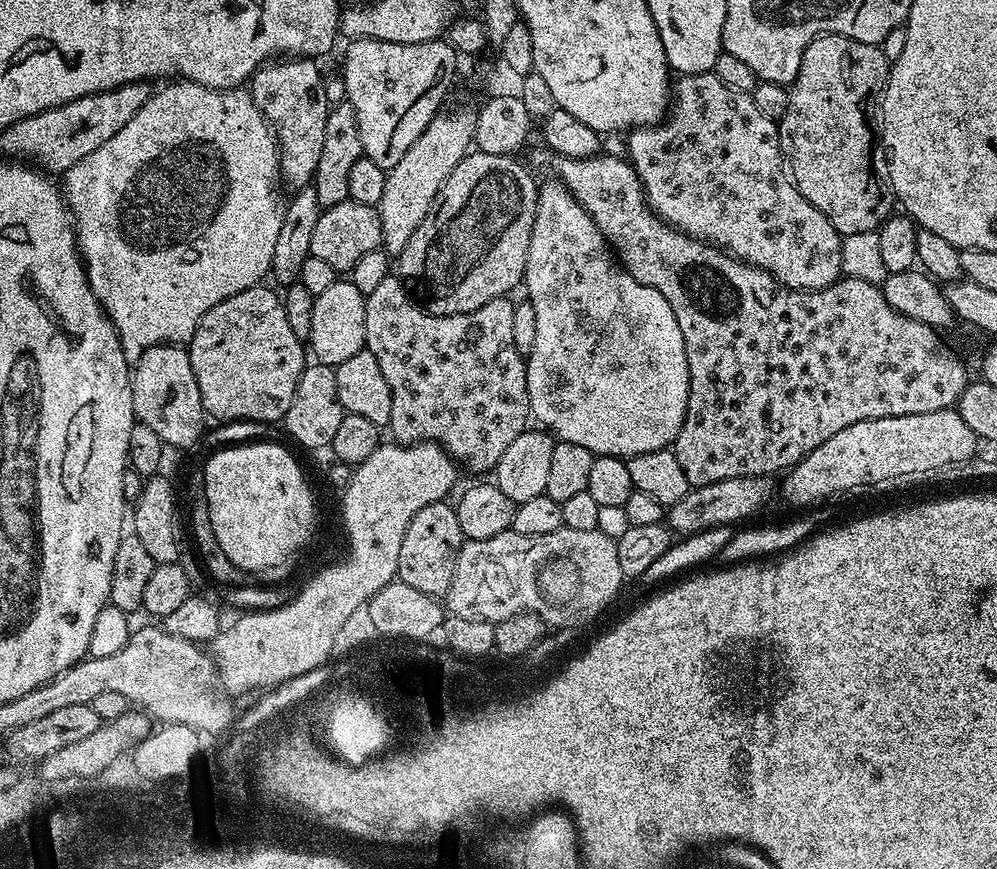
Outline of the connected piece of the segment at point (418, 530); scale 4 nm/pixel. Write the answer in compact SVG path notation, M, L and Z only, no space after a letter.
M451 503L422 506L406 526L402 550L398 550L398 579L406 582L406 586L414 586L414 590L422 590L422 594L443 597L454 578L454 566L464 542L462 526L458 524L458 514Z

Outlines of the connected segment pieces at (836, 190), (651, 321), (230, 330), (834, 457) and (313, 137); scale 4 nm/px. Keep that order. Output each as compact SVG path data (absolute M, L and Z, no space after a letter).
M825 34L813 38L802 54L802 66L796 81L788 88L790 106L786 106L786 114L778 122L780 145L797 190L802 198L806 198L806 202L810 202L810 206L826 214L841 237L877 231L894 212L888 169L878 155L874 128L868 125L868 116L864 113L868 108L868 99L872 95L875 97L888 80L890 60L884 57L884 50L883 47L845 36Z
M552 178L549 184L541 183L538 188L538 202L536 203L536 218L534 220L534 230L530 238L530 250L526 258L526 270L524 271L524 278L522 281L523 287L528 287L527 299L534 306L534 346L532 351L527 353L526 363L528 365L528 373L526 374L526 382L528 383L528 397L530 398L530 406L532 407L531 415L536 416L541 420L543 427L557 441L565 440L566 442L574 442L578 446L586 446L586 450L590 450L592 455L597 456L618 456L627 458L630 456L637 456L638 454L650 454L654 450L662 450L663 448L671 449L678 438L678 430L682 430L682 422L686 418L686 406L688 405L688 395L690 394L690 370L686 362L686 342L682 342L682 329L678 326L678 318L674 318L674 310L670 310L670 302L666 302L666 298L662 298L662 294L658 294L658 290L654 290L650 286L646 286L642 282L638 282L631 276L624 265L620 263L619 259L614 255L608 240L602 234L602 230L598 230L598 226L594 226L594 218L590 218L590 214L586 214L586 210L575 196L570 194L570 190L565 184L561 184L559 179Z
M264 287L247 288L218 302L194 330L190 341L194 378L198 378L202 406L211 419L213 416L216 420L257 420L260 424L272 424L275 420L283 421L286 410L290 410L298 378L306 367L306 348L286 319L281 293Z
M955 407L934 410L930 414L906 414L894 418L874 418L873 420L854 422L854 426L846 426L846 430L838 430L838 434L834 434L834 438L826 438L826 442L822 442L822 446L818 446L818 450L810 450L810 454L806 454L806 458L802 458L787 469L785 476L788 477L784 480L784 496L792 504L812 504L815 500L824 500L827 496L836 496L839 492L848 492L851 488L868 488L871 484L884 484L887 480L898 479L899 476L915 478L922 470L938 470L938 466L966 463L967 460L971 460L977 455L976 444L978 445L978 437L975 430L966 426L966 422L962 422L959 411Z
M276 58L260 65L250 81L253 102L267 118L276 134L276 147L280 149L280 179L292 190L307 188L313 183L318 170L318 158L322 158L322 141L326 134L326 118L330 105L326 100L326 76L312 58Z

